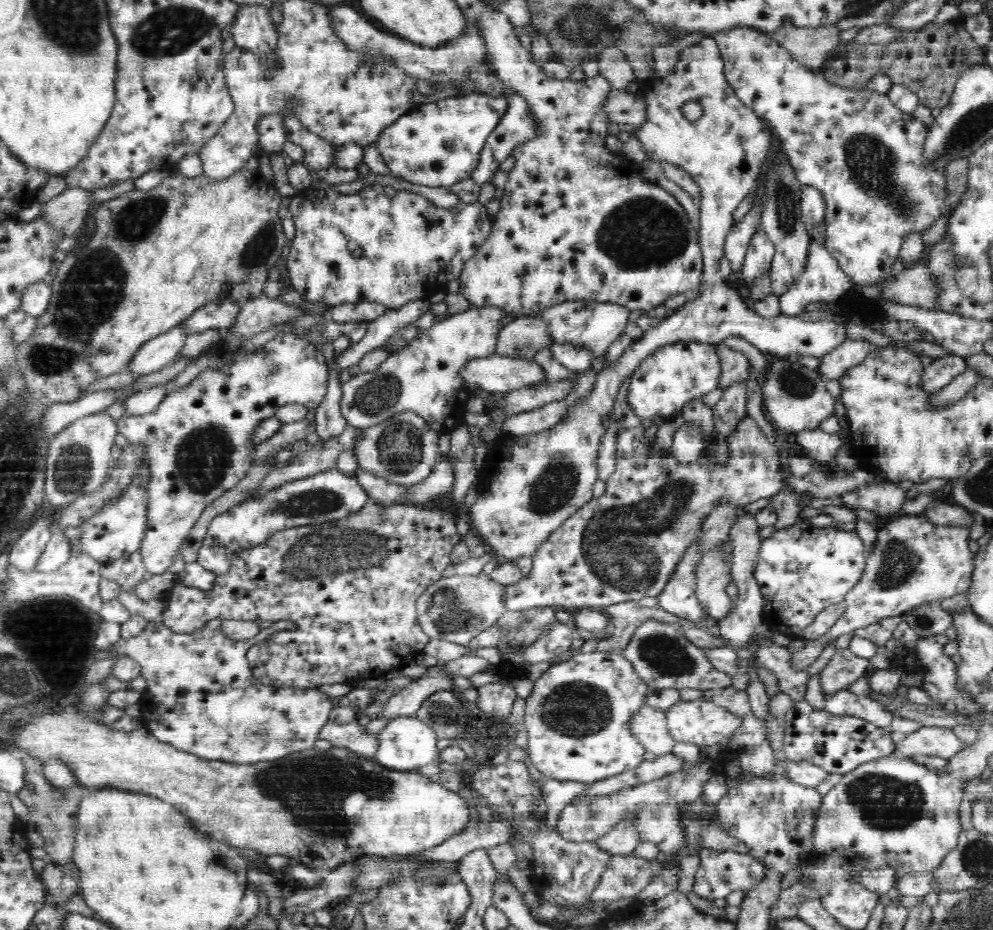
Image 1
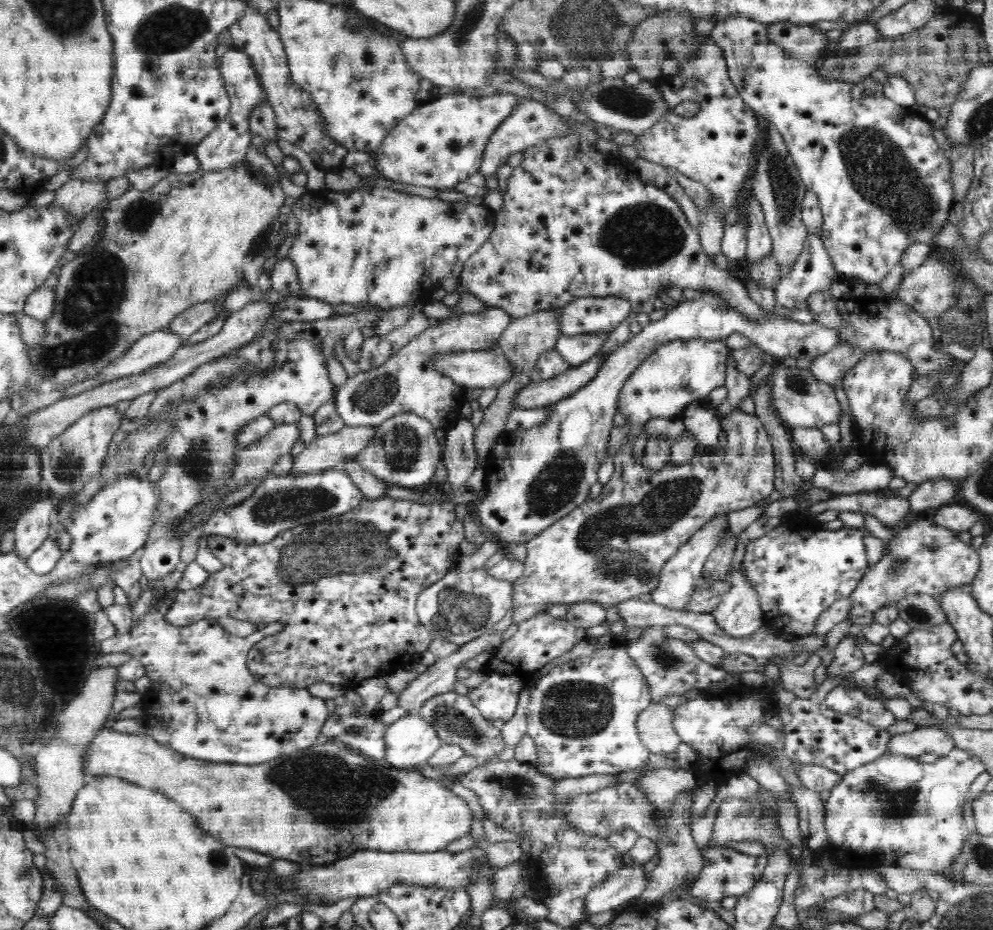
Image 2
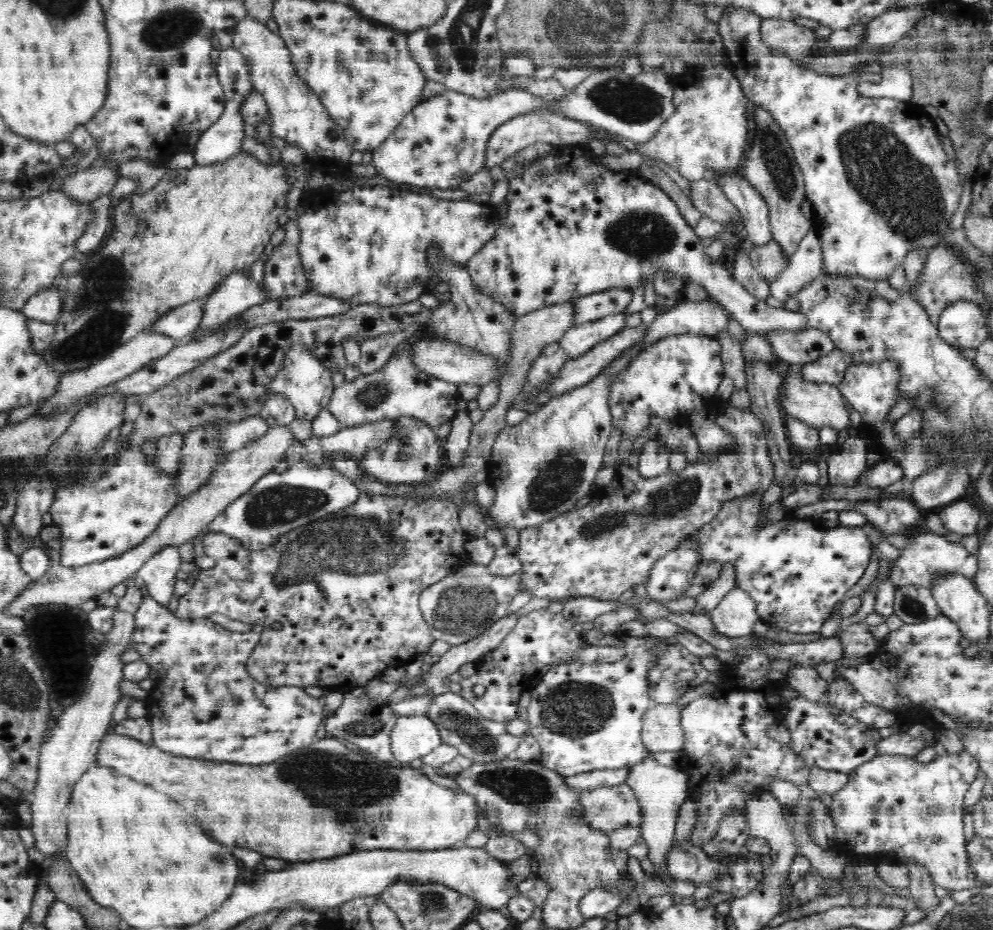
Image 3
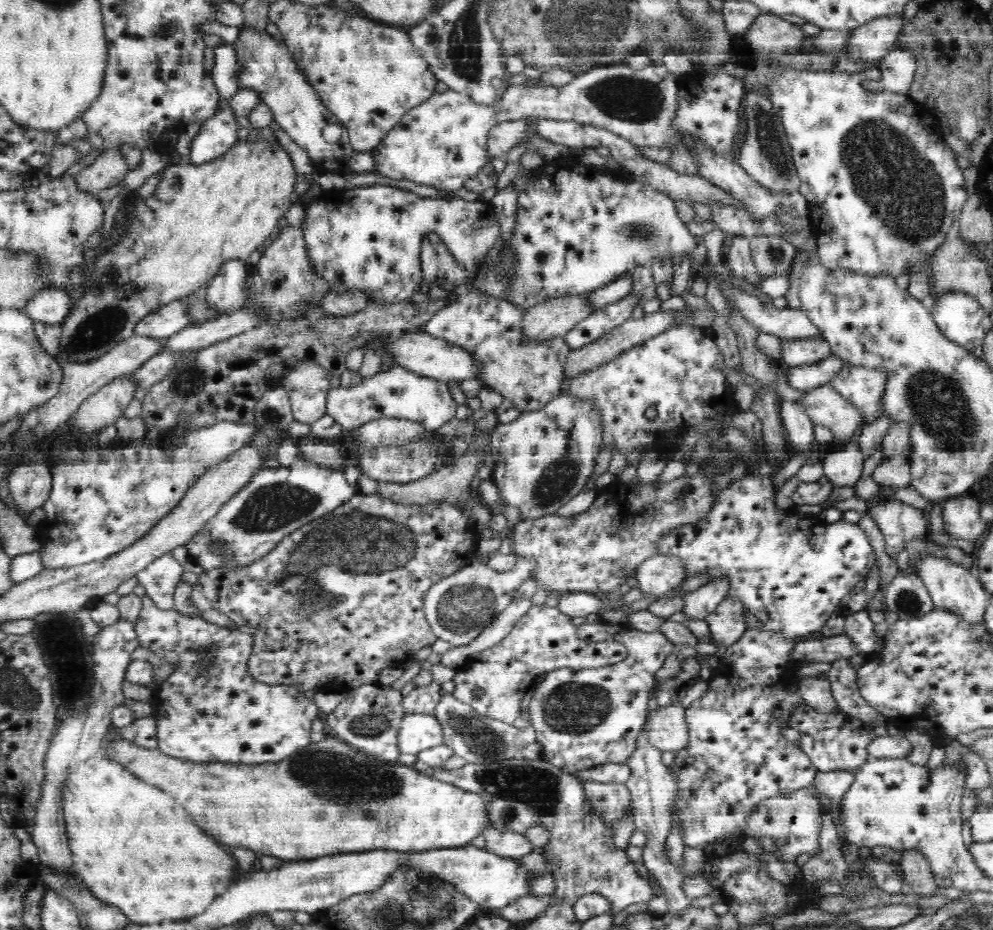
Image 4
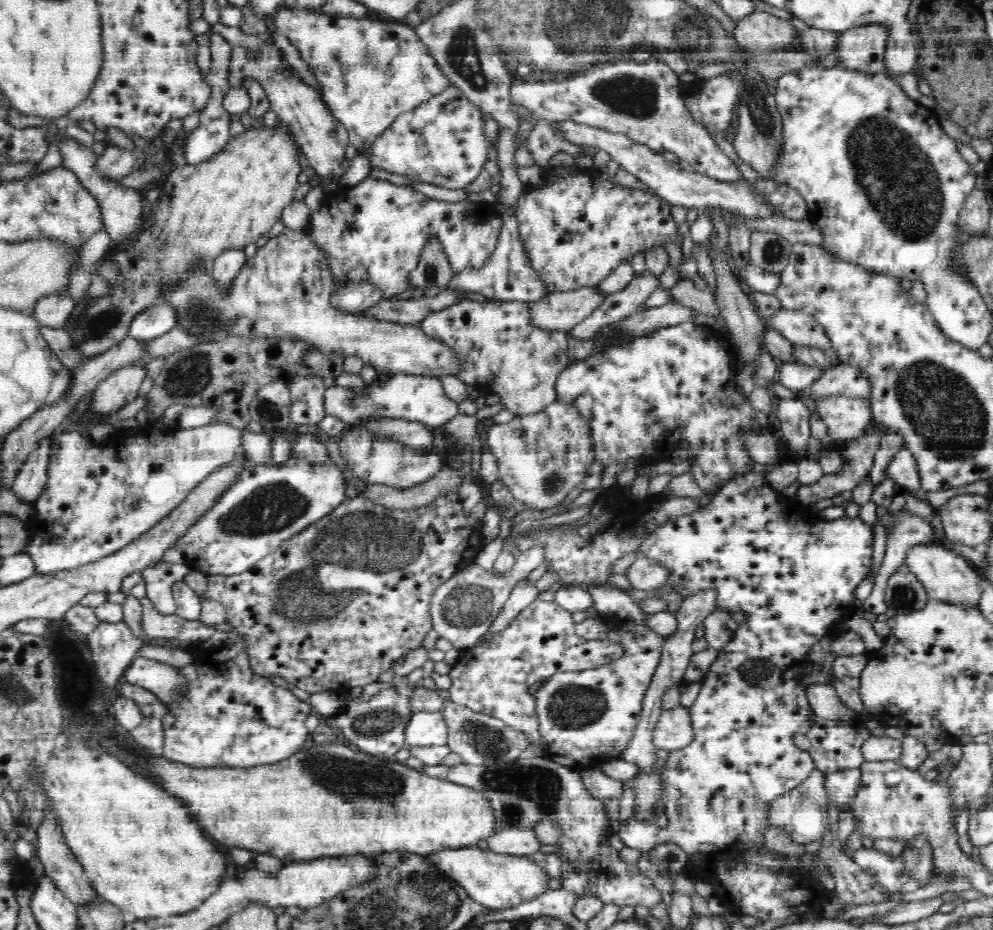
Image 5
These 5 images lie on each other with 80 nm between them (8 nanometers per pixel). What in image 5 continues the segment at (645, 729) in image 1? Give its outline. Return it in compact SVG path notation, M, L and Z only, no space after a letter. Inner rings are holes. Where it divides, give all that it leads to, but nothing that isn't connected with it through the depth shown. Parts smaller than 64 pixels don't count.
M680 706L664 710L651 734L654 746L658 749L670 752L684 748L694 740L689 709Z

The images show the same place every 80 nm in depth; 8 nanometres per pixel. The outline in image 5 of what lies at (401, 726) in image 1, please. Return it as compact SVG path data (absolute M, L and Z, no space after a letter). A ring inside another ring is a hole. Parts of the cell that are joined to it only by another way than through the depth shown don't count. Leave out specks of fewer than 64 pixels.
M441 711L413 713L403 734L406 735L406 748L444 746L447 744L446 719Z

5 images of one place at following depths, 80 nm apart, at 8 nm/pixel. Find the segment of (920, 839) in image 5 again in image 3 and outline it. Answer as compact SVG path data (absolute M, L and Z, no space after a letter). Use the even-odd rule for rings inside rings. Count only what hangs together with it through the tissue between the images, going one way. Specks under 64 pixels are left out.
M910 862L905 864L908 869L908 878L910 883L910 897L914 899L916 908L923 909L926 913L932 913L934 908L938 906L939 899L934 894L935 884L926 867Z

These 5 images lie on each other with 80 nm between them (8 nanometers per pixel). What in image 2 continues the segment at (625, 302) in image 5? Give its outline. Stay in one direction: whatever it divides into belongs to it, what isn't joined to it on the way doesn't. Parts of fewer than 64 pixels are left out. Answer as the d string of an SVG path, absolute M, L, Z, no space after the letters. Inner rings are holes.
M611 332L604 334L580 334L580 336L560 336L555 348L572 368L586 364L596 356L606 344Z

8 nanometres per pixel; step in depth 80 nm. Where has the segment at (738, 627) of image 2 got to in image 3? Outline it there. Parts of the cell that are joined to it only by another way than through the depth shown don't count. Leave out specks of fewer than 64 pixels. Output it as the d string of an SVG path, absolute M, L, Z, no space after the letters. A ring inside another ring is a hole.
M734 588L710 612L715 631L728 638L752 634L752 626L759 619L755 602L748 592Z

